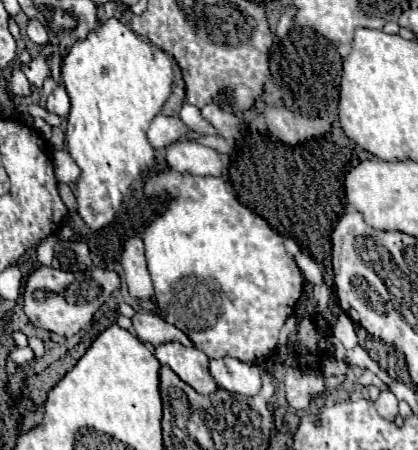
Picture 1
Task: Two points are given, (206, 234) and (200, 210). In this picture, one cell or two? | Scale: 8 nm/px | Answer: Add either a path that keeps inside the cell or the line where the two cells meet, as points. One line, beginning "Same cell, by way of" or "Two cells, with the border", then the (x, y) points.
Same cell, by way of (200, 223)

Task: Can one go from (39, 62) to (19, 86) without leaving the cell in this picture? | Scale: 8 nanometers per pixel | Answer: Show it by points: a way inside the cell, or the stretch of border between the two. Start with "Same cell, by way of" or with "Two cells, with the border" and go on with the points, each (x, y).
Two cells, with the border (22, 69), (32, 88)

